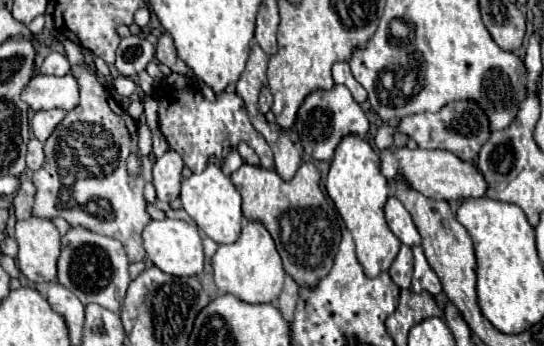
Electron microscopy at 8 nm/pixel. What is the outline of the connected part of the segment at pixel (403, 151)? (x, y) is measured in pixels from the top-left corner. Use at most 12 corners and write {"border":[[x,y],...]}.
{"border":[[387,147],[381,175],[435,199],[481,197],[471,163],[449,151]]}

